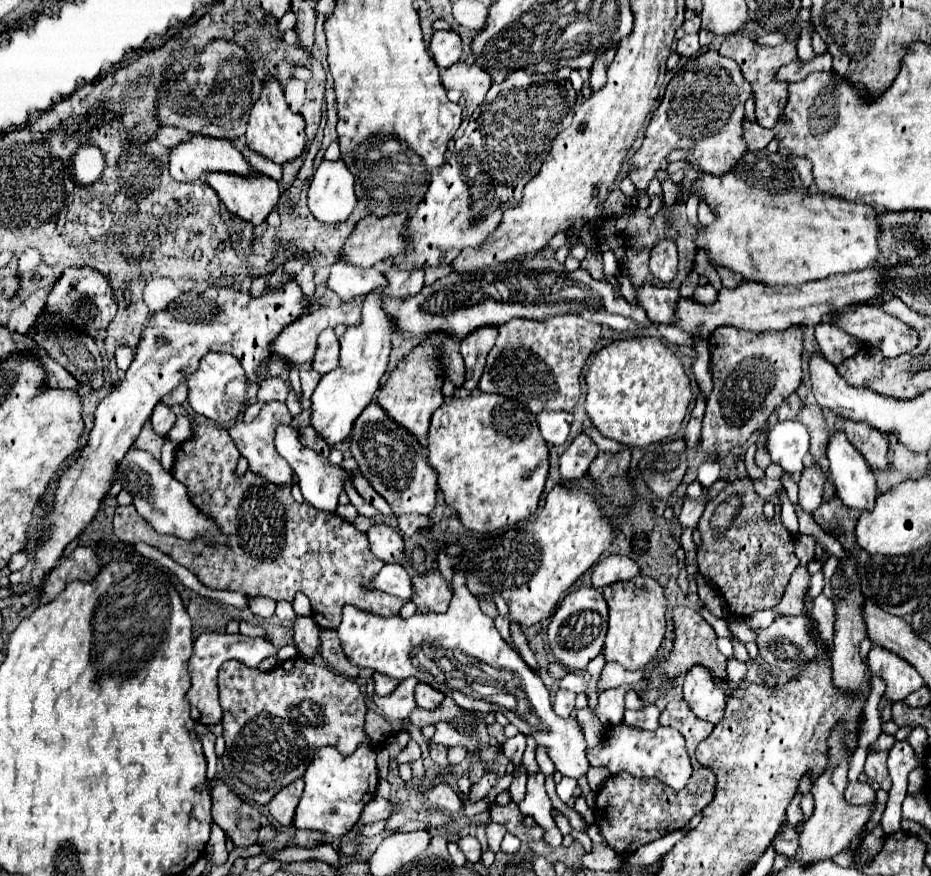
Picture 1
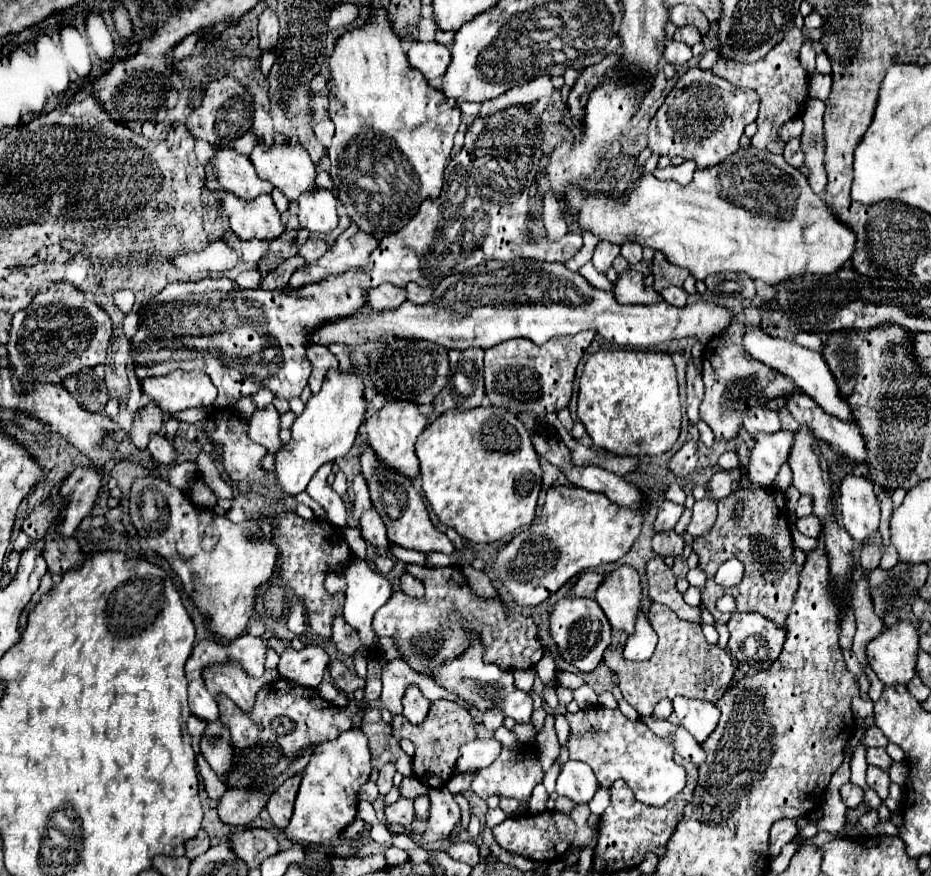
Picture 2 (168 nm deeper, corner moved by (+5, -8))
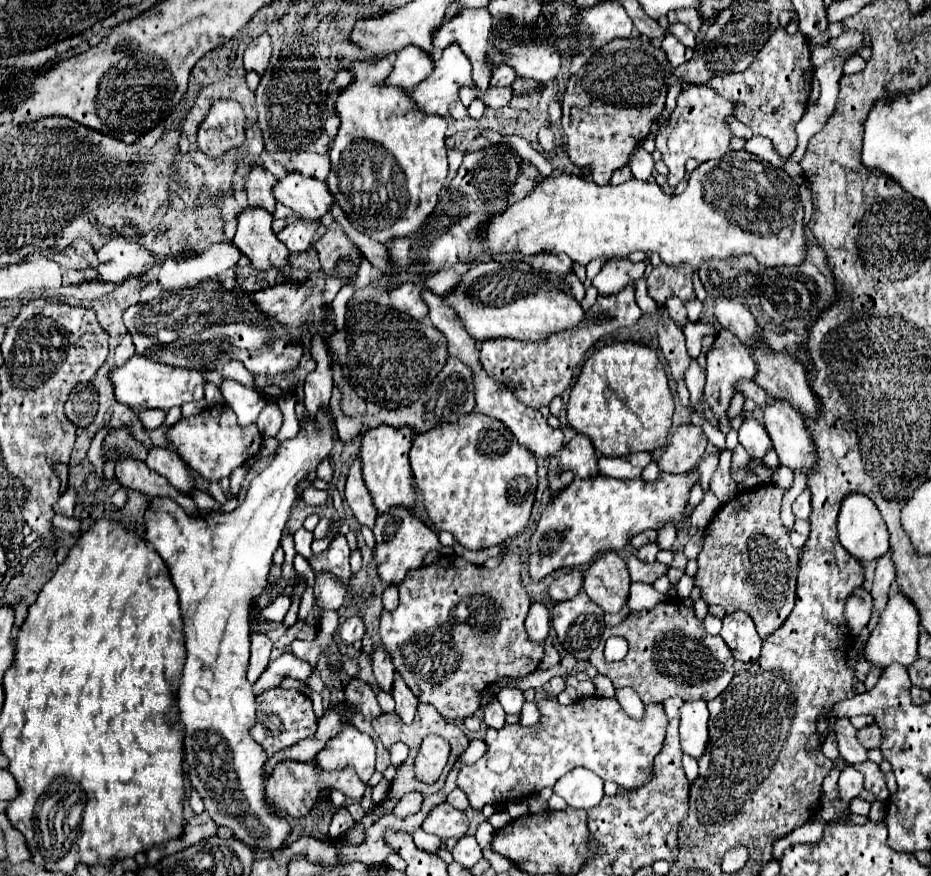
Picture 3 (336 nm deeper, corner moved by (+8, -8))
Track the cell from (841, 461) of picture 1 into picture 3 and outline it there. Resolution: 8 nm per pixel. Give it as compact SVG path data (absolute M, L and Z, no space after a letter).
M853 494L853 496L847 496L847 500L843 500L841 512L839 512L839 542L859 562L873 562L889 552L887 526L883 522L879 510L867 496Z

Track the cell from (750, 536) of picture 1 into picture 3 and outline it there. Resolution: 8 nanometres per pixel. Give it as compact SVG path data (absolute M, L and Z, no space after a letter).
M769 484L739 492L709 522L703 550L697 556L699 572L695 584L701 588L703 600L709 606L719 604L727 612L747 612L761 640L771 636L795 606L799 552L791 546L789 532L779 518L783 494L783 488Z

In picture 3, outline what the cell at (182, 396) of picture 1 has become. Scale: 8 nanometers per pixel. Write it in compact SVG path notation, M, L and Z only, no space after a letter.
M117 430L117 432L111 432L105 436L103 440L103 456L107 456L107 452L111 450L117 450L121 456L129 454L131 458L137 458L137 460L145 460L147 458L147 448L143 444L139 444L135 438L131 438L131 434L127 430Z

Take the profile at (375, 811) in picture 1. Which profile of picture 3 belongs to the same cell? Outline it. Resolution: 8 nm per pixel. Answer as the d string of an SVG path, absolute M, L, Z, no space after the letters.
M409 792L401 798L401 802L395 806L393 814L399 816L399 818L405 818L409 814L417 814L421 810L421 804L423 804L423 794L421 792Z

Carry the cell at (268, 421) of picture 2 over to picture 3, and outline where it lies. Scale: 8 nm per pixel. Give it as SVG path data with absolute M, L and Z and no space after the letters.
M227 378L221 380L219 388L221 388L221 394L223 394L227 406L231 406L233 412L237 414L241 426L249 426L257 420L259 412L265 406L263 396L259 396L255 390L243 386L235 380L227 380Z

